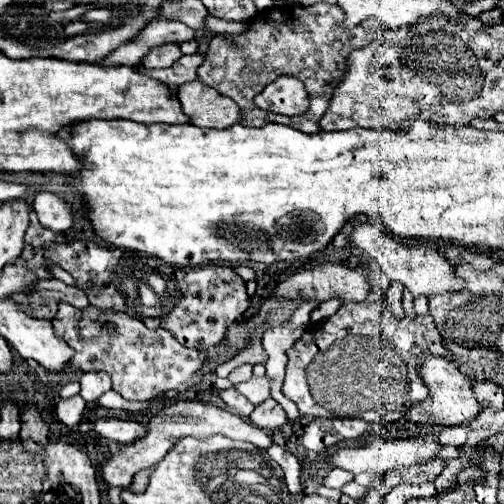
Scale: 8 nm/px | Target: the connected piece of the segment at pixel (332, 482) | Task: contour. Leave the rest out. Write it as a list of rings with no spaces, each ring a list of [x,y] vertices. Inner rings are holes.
[[[334,468],[332,472],[328,472],[328,474],[324,476],[324,486],[328,486],[328,488],[342,488],[344,484],[348,484],[348,482],[352,482],[352,480],[354,480],[354,474],[352,474],[352,472],[348,474],[348,470]]]

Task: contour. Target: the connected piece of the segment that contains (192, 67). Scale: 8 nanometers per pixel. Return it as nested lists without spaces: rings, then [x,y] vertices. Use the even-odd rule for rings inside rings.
[[[190,54],[190,56],[182,56],[180,60],[176,60],[176,64],[172,64],[170,68],[162,68],[162,70],[144,70],[148,74],[152,74],[156,80],[164,82],[164,84],[172,84],[172,86],[180,86],[184,82],[196,80],[198,78],[198,68],[204,62],[202,54]]]

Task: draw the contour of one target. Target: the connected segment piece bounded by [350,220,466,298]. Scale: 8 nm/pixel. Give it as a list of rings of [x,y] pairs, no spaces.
[[[376,220],[370,222],[356,222],[354,232],[350,236],[350,242],[354,242],[364,254],[372,260],[378,262],[382,274],[388,276],[388,280],[398,280],[402,282],[414,296],[440,296],[446,292],[460,292],[466,288],[466,282],[456,274],[454,266],[448,264],[444,256],[440,256],[432,248],[422,248],[422,246],[402,246],[396,242],[386,228],[382,228]]]

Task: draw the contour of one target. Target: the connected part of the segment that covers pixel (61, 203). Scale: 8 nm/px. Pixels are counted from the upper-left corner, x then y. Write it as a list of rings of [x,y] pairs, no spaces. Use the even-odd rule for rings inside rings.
[[[38,192],[34,198],[34,210],[40,224],[52,230],[68,230],[74,222],[74,208],[54,192]]]

